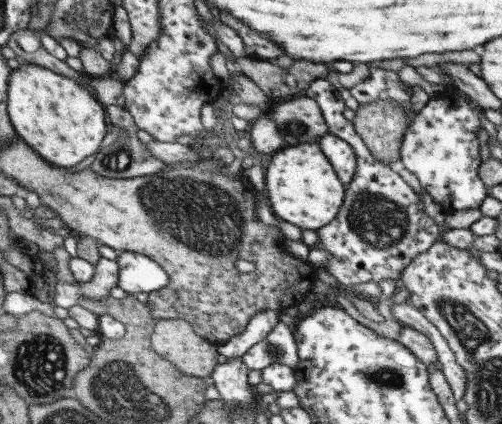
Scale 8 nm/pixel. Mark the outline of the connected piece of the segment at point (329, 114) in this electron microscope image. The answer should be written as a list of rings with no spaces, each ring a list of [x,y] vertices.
[[[318,79],[314,81],[309,89],[302,92],[302,97],[311,97],[323,110],[325,120],[329,124],[329,133],[340,137],[343,141],[348,142],[356,154],[356,173],[349,183],[344,184],[345,191],[343,191],[343,201],[339,215],[335,220],[331,221],[329,225],[324,228],[318,229],[317,235],[319,241],[312,245],[312,248],[325,248],[333,254],[333,261],[329,261],[323,267],[316,267],[315,270],[323,269],[331,273],[339,283],[344,286],[351,286],[355,283],[379,283],[383,279],[391,279],[396,282],[399,280],[401,271],[413,261],[419,253],[423,253],[429,249],[429,246],[439,240],[440,231],[433,219],[425,214],[423,210],[423,203],[419,200],[417,195],[407,183],[401,181],[401,177],[397,173],[393,173],[391,168],[385,167],[385,163],[377,161],[373,157],[371,151],[364,143],[361,143],[360,134],[353,131],[353,126],[343,115],[341,111],[345,109],[343,101],[341,101],[341,91],[329,82],[329,79]]]

